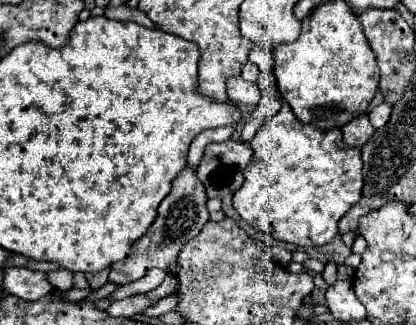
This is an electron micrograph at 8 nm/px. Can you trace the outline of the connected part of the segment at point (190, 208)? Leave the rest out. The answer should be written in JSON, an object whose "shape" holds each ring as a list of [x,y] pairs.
{"shape":[[[187,165],[175,179],[173,189],[167,195],[167,199],[163,199],[163,203],[159,205],[159,215],[153,221],[151,229],[147,229],[147,233],[139,241],[135,241],[135,245],[131,245],[131,251],[127,253],[127,257],[123,261],[117,261],[115,265],[111,265],[109,281],[125,285],[125,283],[141,279],[149,269],[155,269],[155,267],[169,273],[171,267],[175,267],[175,261],[179,259],[183,245],[187,241],[191,241],[203,229],[203,225],[209,221],[205,203],[207,203],[207,195],[205,195],[203,183],[197,179],[195,169],[191,169]]]}

